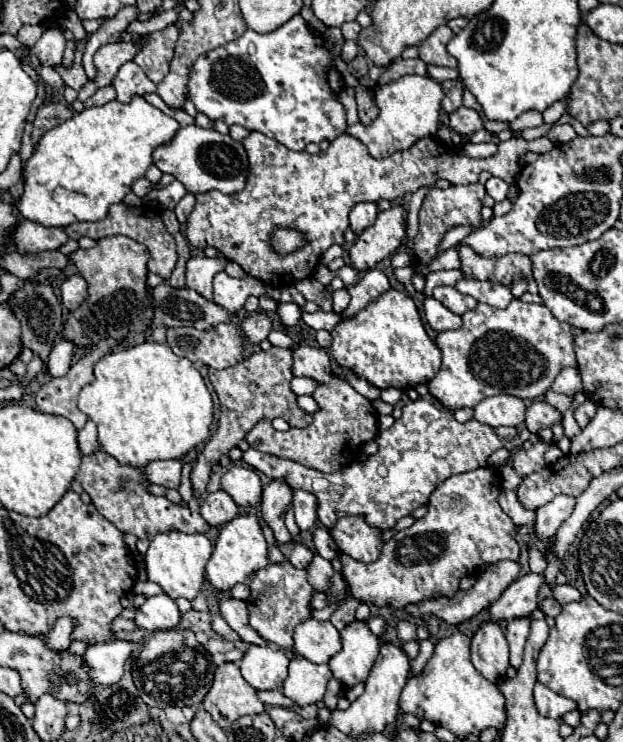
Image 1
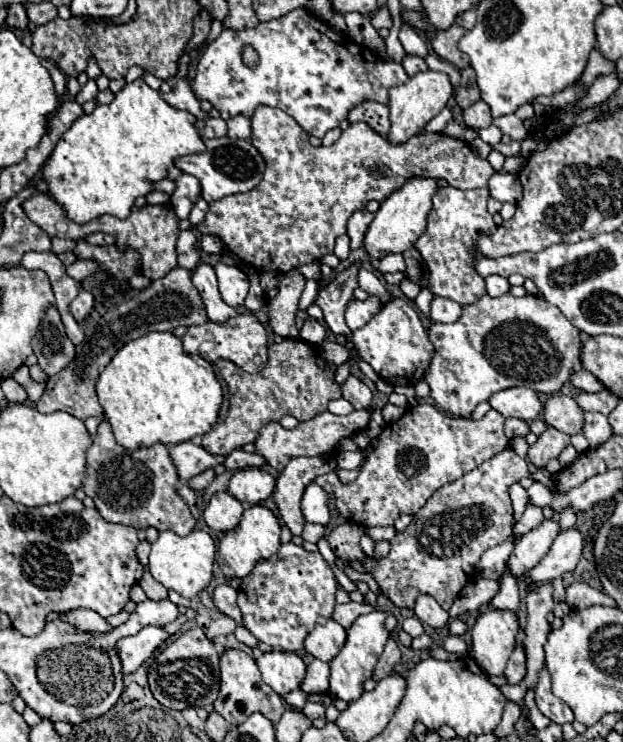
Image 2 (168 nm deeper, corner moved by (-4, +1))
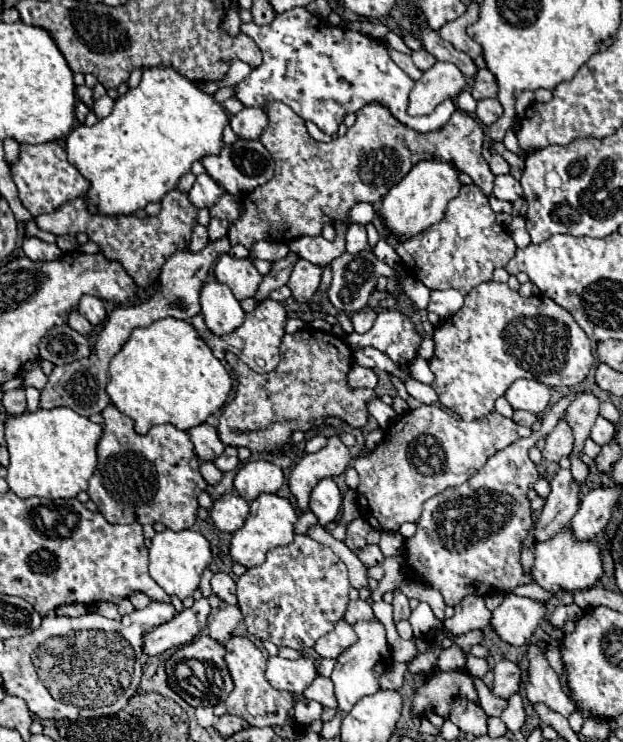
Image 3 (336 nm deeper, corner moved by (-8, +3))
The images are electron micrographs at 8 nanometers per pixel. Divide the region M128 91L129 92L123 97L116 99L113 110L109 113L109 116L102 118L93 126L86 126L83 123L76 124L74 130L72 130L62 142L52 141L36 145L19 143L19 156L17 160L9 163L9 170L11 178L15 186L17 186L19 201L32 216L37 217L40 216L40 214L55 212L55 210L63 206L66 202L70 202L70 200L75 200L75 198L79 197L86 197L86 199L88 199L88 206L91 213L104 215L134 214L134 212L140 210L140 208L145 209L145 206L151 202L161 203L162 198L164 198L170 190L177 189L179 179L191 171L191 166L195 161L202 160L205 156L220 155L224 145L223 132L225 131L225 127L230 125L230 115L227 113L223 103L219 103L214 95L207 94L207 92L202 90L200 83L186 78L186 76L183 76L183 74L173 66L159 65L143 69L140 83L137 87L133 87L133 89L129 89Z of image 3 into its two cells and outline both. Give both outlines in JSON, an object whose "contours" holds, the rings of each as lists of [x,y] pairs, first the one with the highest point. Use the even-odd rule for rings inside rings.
{"contours":[[[[159,65],[143,69],[140,83],[137,87],[133,87],[133,89],[129,89],[128,91],[129,92],[123,97],[116,99],[113,110],[109,113],[109,116],[102,118],[93,126],[86,126],[83,123],[76,124],[74,130],[72,130],[71,133],[66,136],[66,139],[62,141],[66,148],[68,161],[71,163],[71,166],[74,166],[74,168],[91,183],[91,187],[89,187],[89,190],[87,190],[86,193],[86,199],[88,199],[88,206],[91,213],[129,215],[134,214],[134,212],[140,210],[140,208],[145,209],[145,206],[151,202],[161,203],[162,198],[164,198],[170,190],[177,189],[179,179],[191,171],[191,166],[195,161],[202,160],[205,156],[220,155],[224,145],[223,132],[225,131],[225,127],[230,125],[230,115],[227,113],[225,106],[223,106],[223,103],[219,103],[214,95],[204,92],[200,83],[194,82],[194,80],[190,80],[189,78],[186,78],[186,76],[183,76],[177,68]]],[[[61,141],[43,144],[19,143],[17,160],[9,163],[11,178],[17,186],[18,198],[26,211],[34,217],[55,212],[75,198],[86,197],[91,183],[68,161],[66,148]]]]}

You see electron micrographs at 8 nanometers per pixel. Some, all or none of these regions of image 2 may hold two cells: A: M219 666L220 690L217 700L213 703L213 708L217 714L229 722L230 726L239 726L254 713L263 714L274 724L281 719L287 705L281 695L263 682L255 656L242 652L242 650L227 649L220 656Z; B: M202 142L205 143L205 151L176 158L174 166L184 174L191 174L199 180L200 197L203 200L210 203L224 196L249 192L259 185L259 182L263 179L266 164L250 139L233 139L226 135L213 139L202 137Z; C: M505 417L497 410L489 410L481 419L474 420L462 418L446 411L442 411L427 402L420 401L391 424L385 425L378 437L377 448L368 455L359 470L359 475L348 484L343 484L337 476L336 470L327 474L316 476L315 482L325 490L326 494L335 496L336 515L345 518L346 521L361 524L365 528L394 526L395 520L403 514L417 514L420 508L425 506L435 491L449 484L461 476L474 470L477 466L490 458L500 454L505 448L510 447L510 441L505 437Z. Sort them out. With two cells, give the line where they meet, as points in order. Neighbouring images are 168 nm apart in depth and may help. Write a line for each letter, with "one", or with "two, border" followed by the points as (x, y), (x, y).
A: one
B: one
C: one

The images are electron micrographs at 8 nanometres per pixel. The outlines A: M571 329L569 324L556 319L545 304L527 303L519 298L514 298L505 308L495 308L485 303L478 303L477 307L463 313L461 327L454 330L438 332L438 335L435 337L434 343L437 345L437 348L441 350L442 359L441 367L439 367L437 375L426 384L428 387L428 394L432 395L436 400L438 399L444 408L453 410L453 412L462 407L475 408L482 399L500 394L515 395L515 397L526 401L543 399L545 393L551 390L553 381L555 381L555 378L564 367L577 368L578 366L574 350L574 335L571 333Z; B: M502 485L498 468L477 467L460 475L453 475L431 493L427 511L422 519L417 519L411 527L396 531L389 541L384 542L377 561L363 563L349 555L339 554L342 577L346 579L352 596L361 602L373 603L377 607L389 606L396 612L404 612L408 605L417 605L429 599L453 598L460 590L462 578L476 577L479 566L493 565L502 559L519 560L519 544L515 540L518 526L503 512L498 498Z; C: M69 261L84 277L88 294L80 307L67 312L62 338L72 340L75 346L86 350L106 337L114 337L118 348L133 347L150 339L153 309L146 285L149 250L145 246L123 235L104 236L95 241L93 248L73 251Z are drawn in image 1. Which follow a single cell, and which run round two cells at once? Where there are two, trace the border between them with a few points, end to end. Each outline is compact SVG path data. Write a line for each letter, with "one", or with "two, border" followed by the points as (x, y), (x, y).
A: one
B: one
C: one

